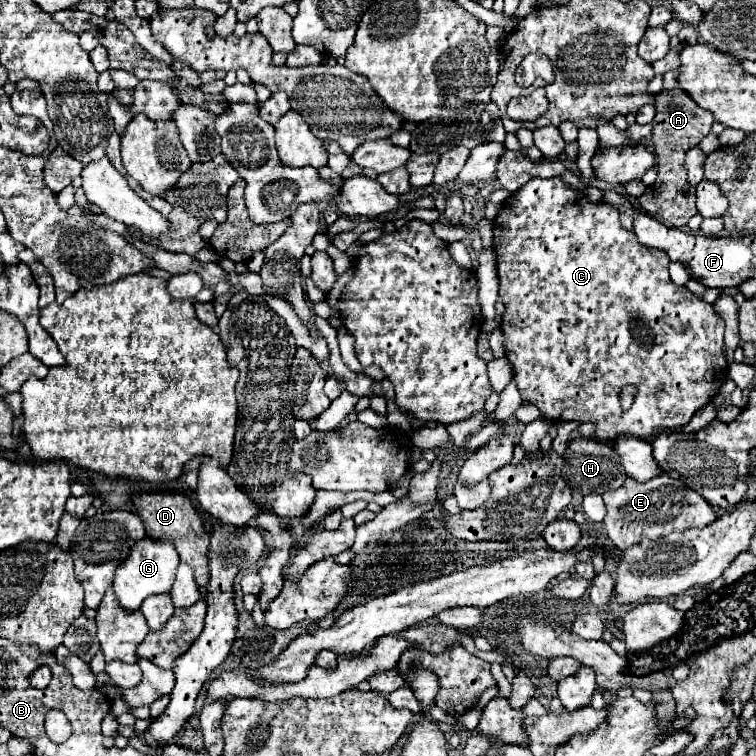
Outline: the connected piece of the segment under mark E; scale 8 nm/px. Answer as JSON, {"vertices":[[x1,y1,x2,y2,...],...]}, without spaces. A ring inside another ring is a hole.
{"vertices":[[659,474,649,482,637,482,633,478,627,478,621,488,603,494,603,500,607,506,607,516,603,524,609,540,619,550,625,550,625,546,639,542,641,538,661,538,669,532,701,528,717,520,717,512,713,510,713,506,709,506,705,498,701,498,701,494,691,490,685,482,669,478,667,474],[685,498,691,498,691,504,687,504]]}

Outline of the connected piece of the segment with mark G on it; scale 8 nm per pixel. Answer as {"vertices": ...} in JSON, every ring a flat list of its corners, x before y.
{"vertices":[[141,538,129,552,129,556,121,562,121,566,117,568,115,580,113,580,113,590,121,602,121,606,125,606,125,610,133,612,139,610,141,602,151,596,151,594,161,594,161,592,169,592,173,582,175,582,175,572,179,566,179,554,175,550,173,544,169,542,157,542,153,538]]}

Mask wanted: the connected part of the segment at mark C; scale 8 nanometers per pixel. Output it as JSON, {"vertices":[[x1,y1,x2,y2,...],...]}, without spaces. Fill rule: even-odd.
{"vertices":[[535,178,533,182,527,182,525,186,521,186,521,190,513,192,503,208,497,214,497,222,493,220,495,228,493,228,493,248,497,254,497,272,499,272,499,296,505,304,505,312,503,312,503,320,501,320,501,330,505,336,505,350,507,350,507,360,513,368,513,378,515,384,519,388,519,394,523,398,525,404,535,404,543,418,549,420,577,420,577,422,595,422,597,430,595,430,595,438,597,440,607,440,611,442,613,438,617,438,617,434,631,434,637,438,649,438,653,436,657,430,669,428,669,430,677,430,681,426,685,426,691,416,703,408,707,402,711,402,711,398,719,392,721,384,727,378,727,360,723,354,723,330,725,330,725,322,721,322,721,318,715,314,713,306,699,300,695,294,691,294,687,288,675,286,669,278,669,256,663,250,655,250,655,248,647,248,641,246,637,242,637,236,625,228,621,228,619,224,619,212,617,208,609,206,607,202,589,202,587,194,581,190,571,188,569,184,565,184,561,178,549,178,549,180,541,180],[623,386,635,386,635,402,631,404,631,408,625,412,621,410,619,402,621,402,621,388]]}

